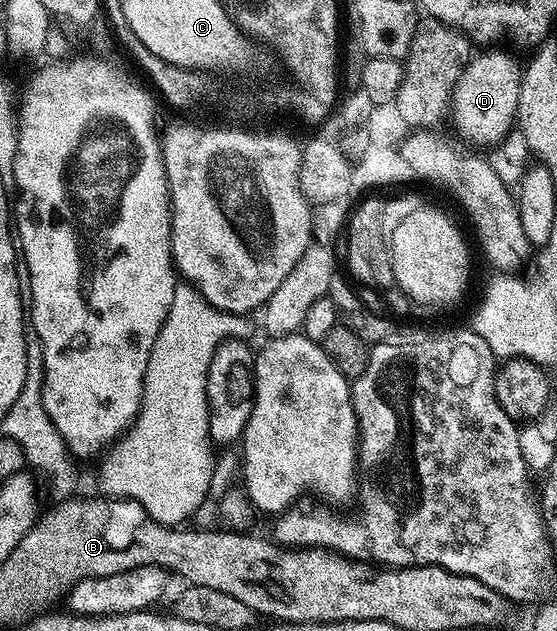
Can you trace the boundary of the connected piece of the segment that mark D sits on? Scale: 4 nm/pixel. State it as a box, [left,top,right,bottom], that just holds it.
[452,46,522,146]

